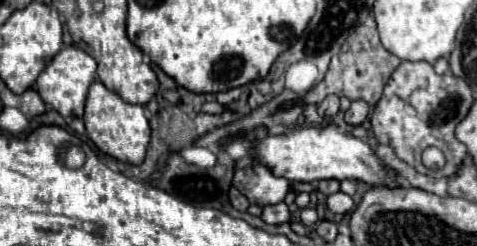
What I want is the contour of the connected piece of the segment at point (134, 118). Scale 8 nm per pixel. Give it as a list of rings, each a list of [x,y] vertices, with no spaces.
[[[97,80],[89,86],[83,120],[85,120],[87,136],[93,140],[93,144],[101,152],[105,152],[105,154],[109,154],[121,162],[129,162],[129,164],[141,164],[143,162],[149,140],[151,140],[151,126],[149,126],[149,120],[145,118],[143,106],[123,102],[115,92],[107,90]]]

